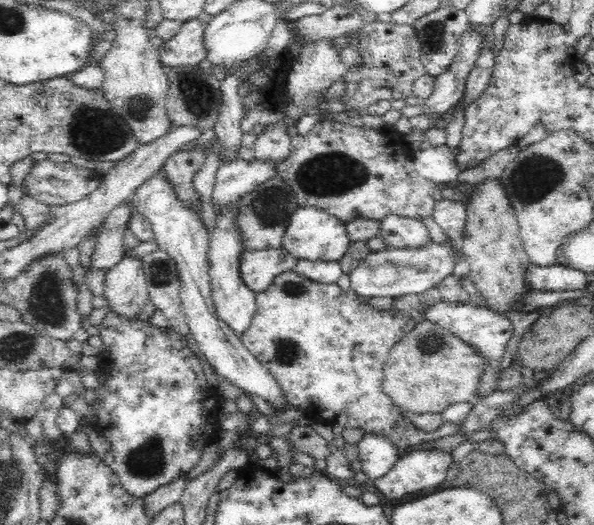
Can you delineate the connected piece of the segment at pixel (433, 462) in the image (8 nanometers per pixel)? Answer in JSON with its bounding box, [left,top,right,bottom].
[373,449,451,498]

